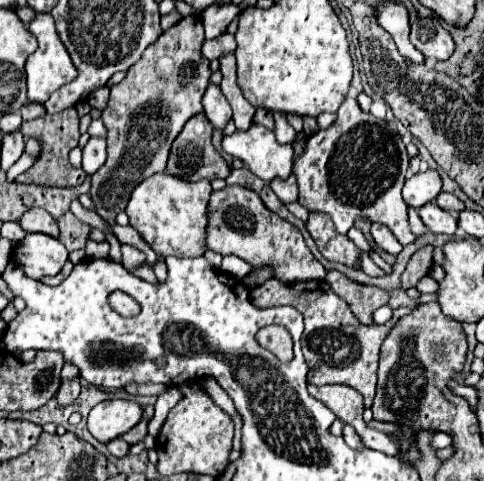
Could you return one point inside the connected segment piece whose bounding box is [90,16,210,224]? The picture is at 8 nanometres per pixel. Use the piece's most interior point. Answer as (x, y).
(146, 111)

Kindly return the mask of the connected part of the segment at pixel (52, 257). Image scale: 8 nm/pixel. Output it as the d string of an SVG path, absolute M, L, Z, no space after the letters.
M26 234L26 238L12 248L14 266L20 266L24 274L34 280L40 280L42 276L56 276L66 260L68 250L64 244L44 234Z

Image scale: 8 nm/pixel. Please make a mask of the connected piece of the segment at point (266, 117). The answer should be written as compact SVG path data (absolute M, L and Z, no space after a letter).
M258 108L258 110L256 110L256 116L254 116L254 122L256 122L256 124L262 124L262 126L268 128L268 130L274 130L274 116L272 116L270 110Z

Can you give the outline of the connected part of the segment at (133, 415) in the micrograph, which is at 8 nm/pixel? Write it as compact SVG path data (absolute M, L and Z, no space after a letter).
M106 400L96 404L88 414L88 430L100 442L110 442L130 428L134 428L142 418L142 408L132 400Z

